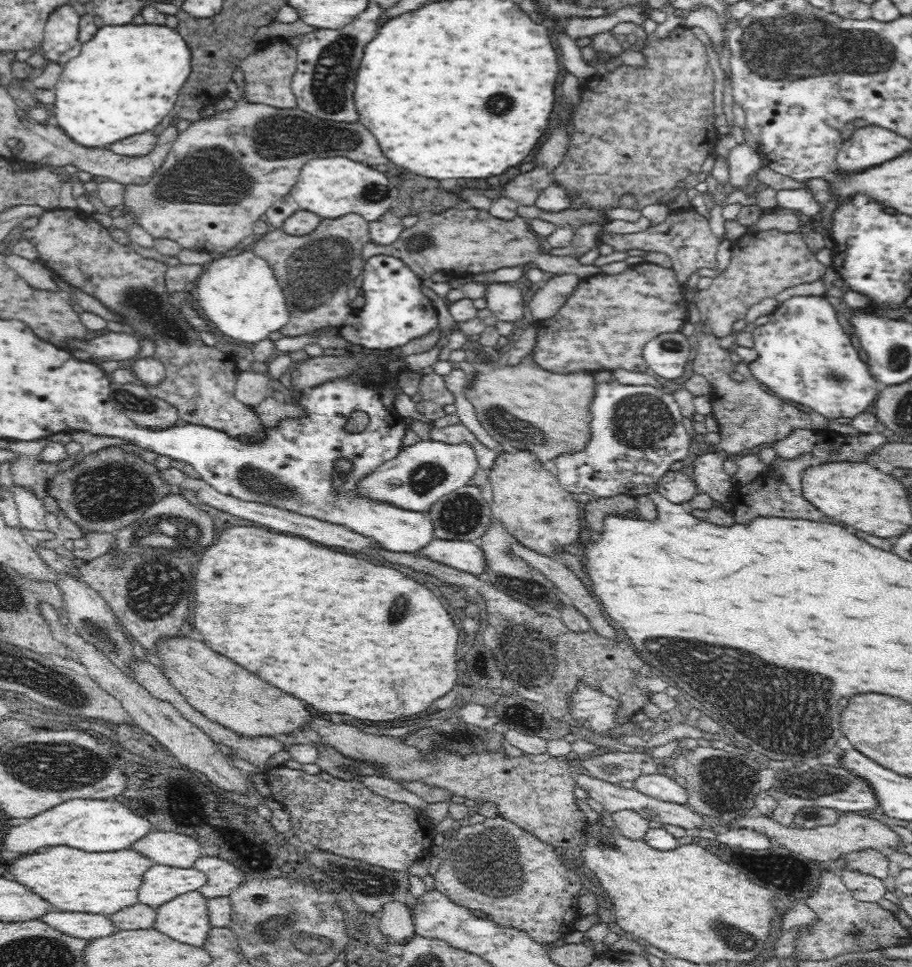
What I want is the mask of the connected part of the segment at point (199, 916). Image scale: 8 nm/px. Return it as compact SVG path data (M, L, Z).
M198 890L178 894L152 911L152 929L182 944L200 947L211 928L204 897Z

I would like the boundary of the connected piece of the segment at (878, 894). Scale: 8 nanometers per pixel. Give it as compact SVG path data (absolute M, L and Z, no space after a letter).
M843 871L841 882L852 893L852 897L860 902L876 903L887 892L880 879L867 876L863 872Z

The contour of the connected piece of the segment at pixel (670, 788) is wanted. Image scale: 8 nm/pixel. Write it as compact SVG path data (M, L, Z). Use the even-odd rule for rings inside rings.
M659 771L636 776L632 780L633 789L646 796L660 800L686 804L687 792L672 778L670 772Z

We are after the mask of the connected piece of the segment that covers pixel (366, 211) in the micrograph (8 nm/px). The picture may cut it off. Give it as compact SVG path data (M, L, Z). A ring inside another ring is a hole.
M346 157L314 158L302 166L302 172L297 176L294 190L289 194L294 196L300 210L314 212L322 218L340 218L344 214L356 212L368 222L380 220L384 210L392 208L394 198L398 196L398 188L378 170L364 166L360 162L348 160ZM302 200L302 202L300 202ZM356 208L356 210L352 210Z

